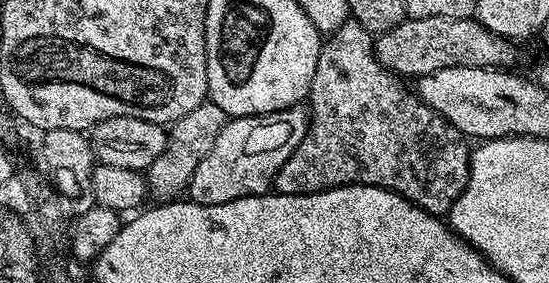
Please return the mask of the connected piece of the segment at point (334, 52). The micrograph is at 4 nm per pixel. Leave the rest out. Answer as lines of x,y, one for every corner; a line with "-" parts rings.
350,20
344,22
335,33
328,35
321,43
319,64
315,64
315,76
311,80
311,88
309,89
307,99
309,127
303,140
299,140
299,148
295,148
295,152
291,152
291,156
287,156
283,168
279,168
279,172
273,178
272,189
279,194
314,194
340,186
378,186
393,190
396,194
402,194
407,200
411,200
419,208
426,210
428,214
448,215
449,209
453,207
455,200
459,200
459,196
469,179
470,143
465,135
458,132
446,118
439,116
439,112
432,110
416,92
412,89
405,90
405,86
401,82
404,81
398,75
387,69
382,62
377,61
374,35
370,34
367,28
363,28
363,24

